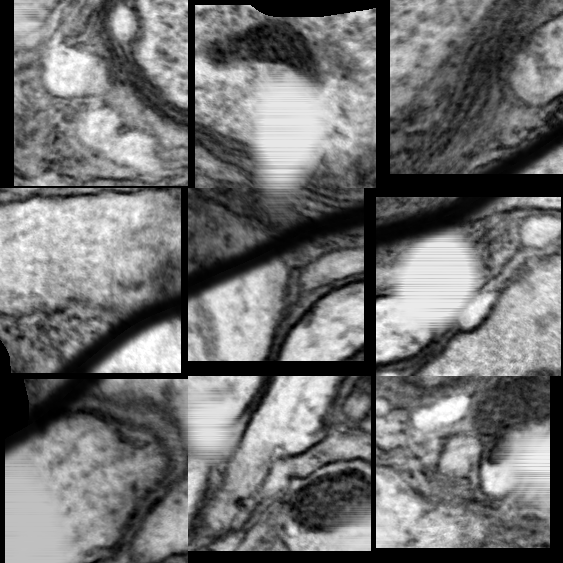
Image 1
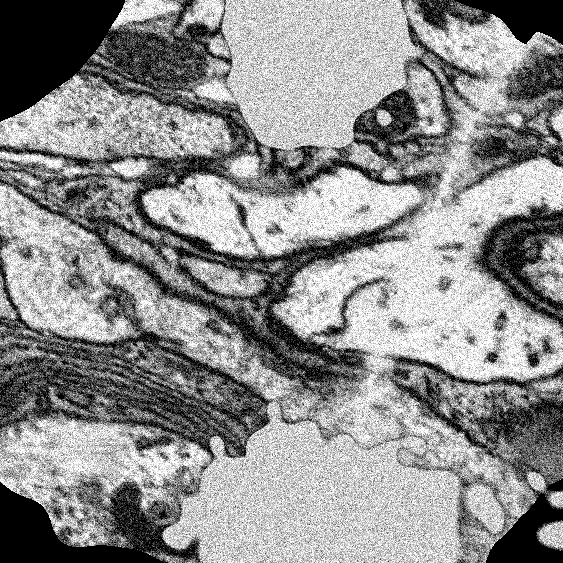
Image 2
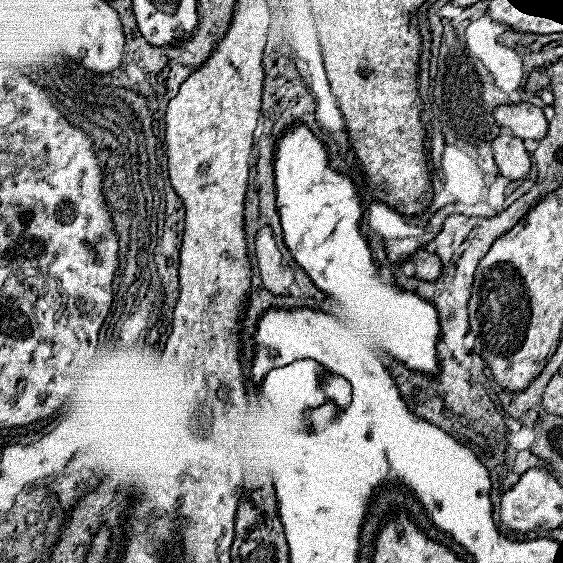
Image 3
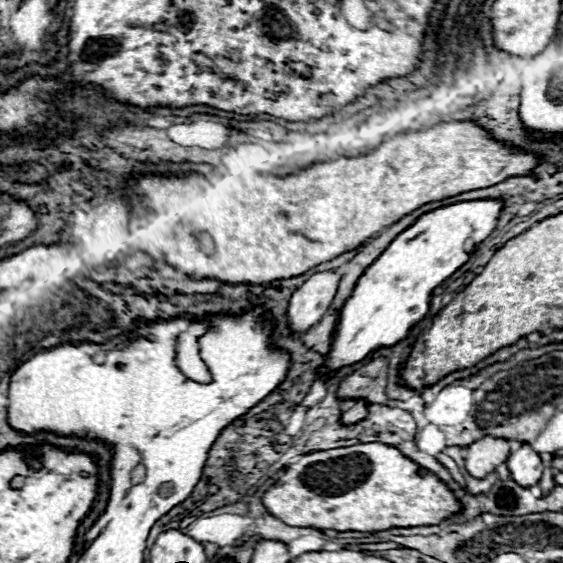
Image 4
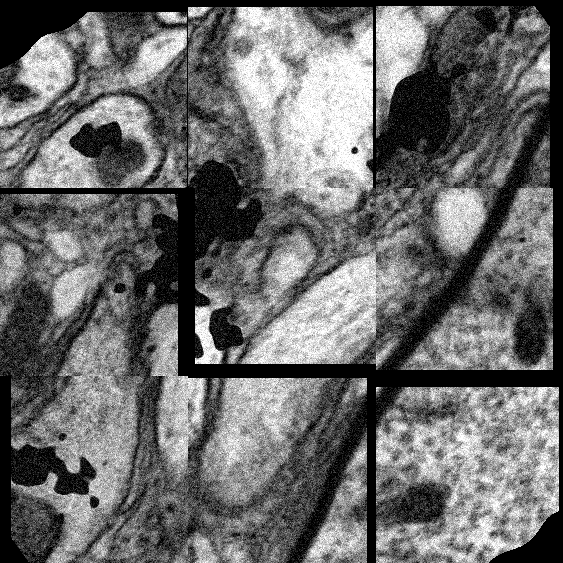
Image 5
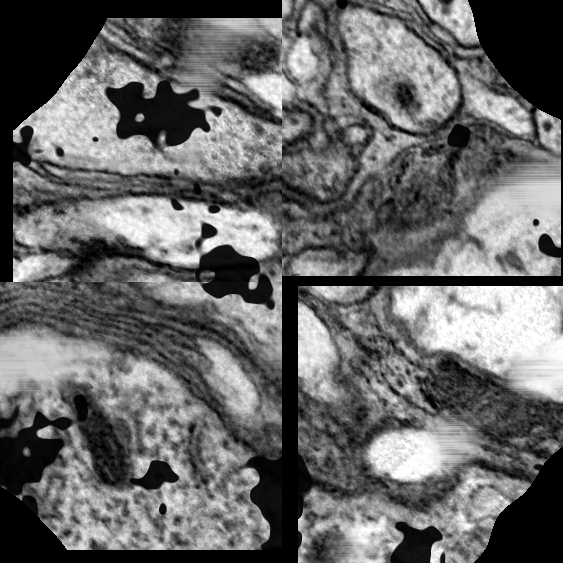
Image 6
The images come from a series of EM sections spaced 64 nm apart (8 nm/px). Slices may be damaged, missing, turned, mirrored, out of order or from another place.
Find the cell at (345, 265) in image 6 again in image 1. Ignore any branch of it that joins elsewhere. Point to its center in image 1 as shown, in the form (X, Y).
(338, 266)

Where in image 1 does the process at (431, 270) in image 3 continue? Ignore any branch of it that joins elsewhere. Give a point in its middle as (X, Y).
(359, 404)

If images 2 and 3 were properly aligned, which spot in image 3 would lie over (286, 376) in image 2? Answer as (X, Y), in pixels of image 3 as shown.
(205, 334)

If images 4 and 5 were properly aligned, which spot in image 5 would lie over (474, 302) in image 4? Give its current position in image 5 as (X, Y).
(123, 381)

